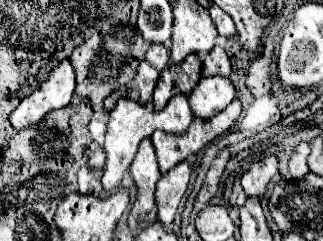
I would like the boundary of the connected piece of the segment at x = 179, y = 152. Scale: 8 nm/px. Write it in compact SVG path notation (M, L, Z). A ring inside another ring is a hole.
M235 98L223 112L219 112L211 120L193 120L183 136L157 130L151 136L151 140L153 140L161 174L169 172L175 164L197 154L217 136L223 136L237 122L239 114L241 114L241 102Z

